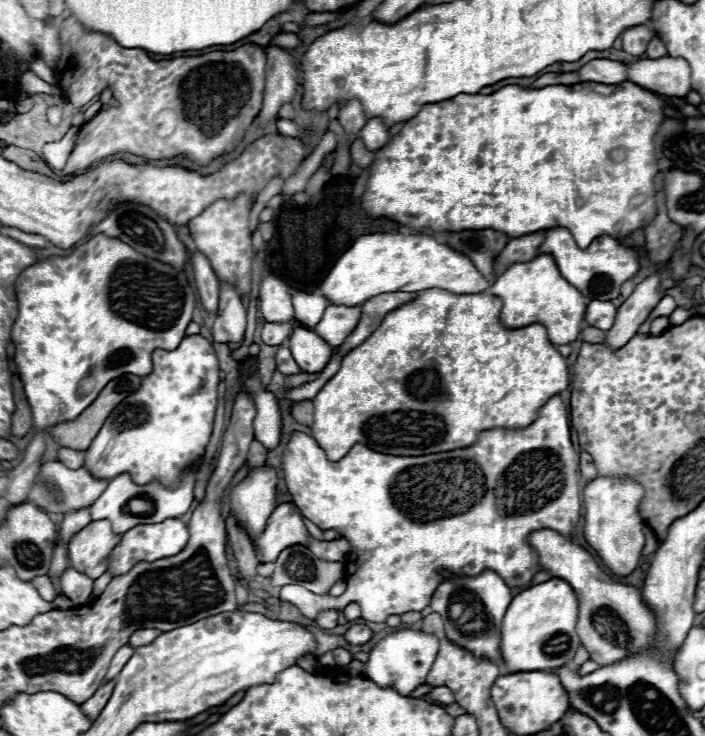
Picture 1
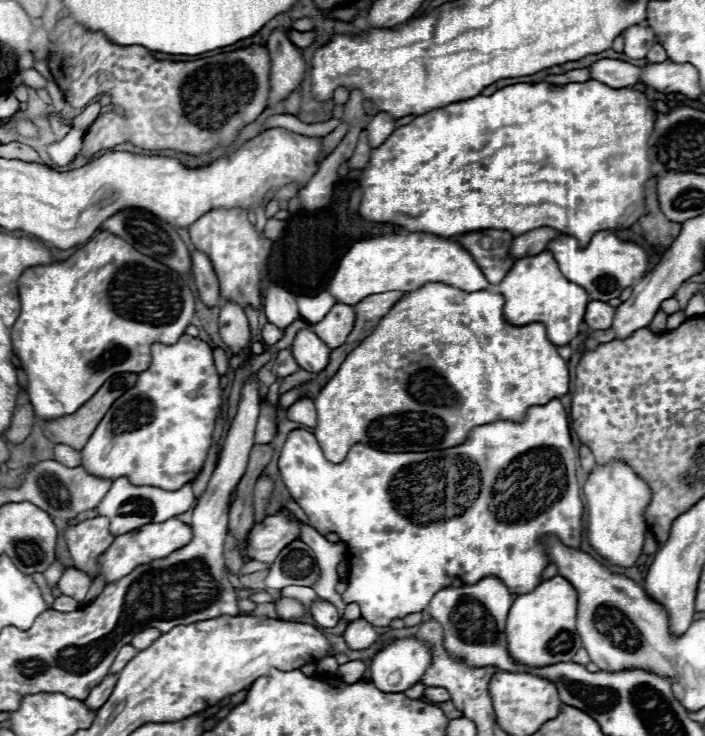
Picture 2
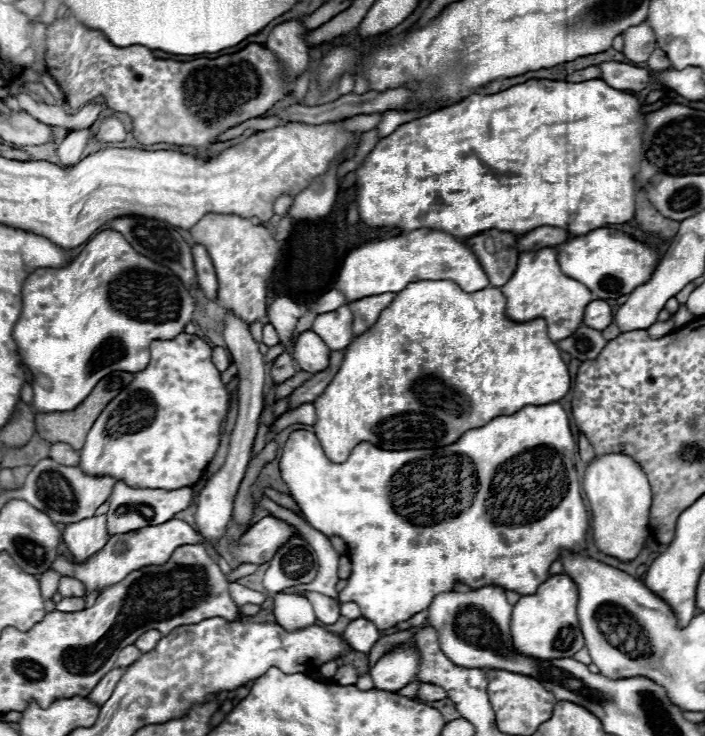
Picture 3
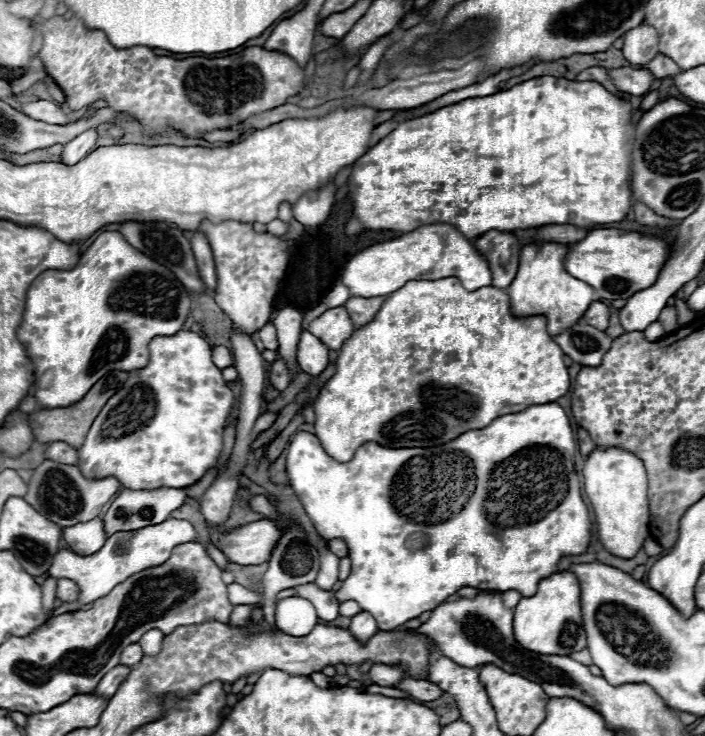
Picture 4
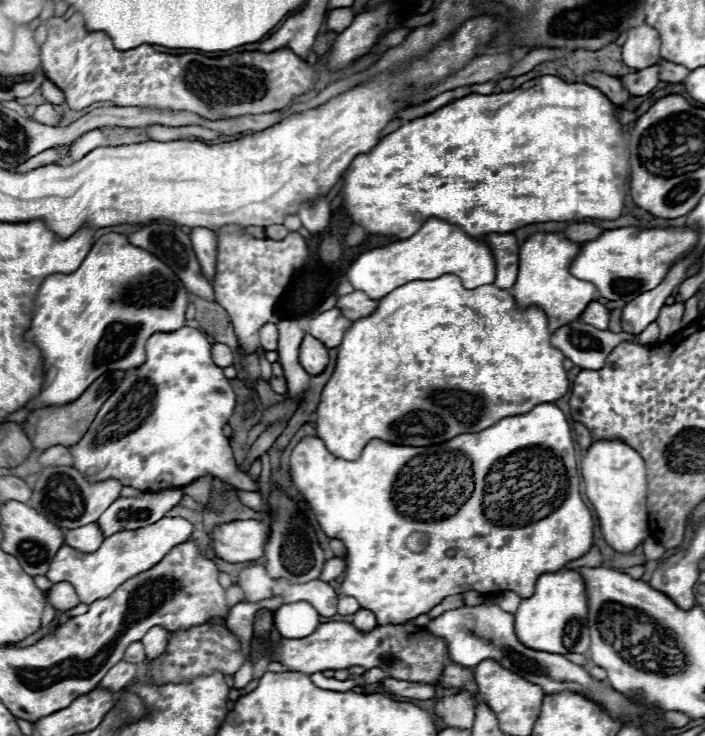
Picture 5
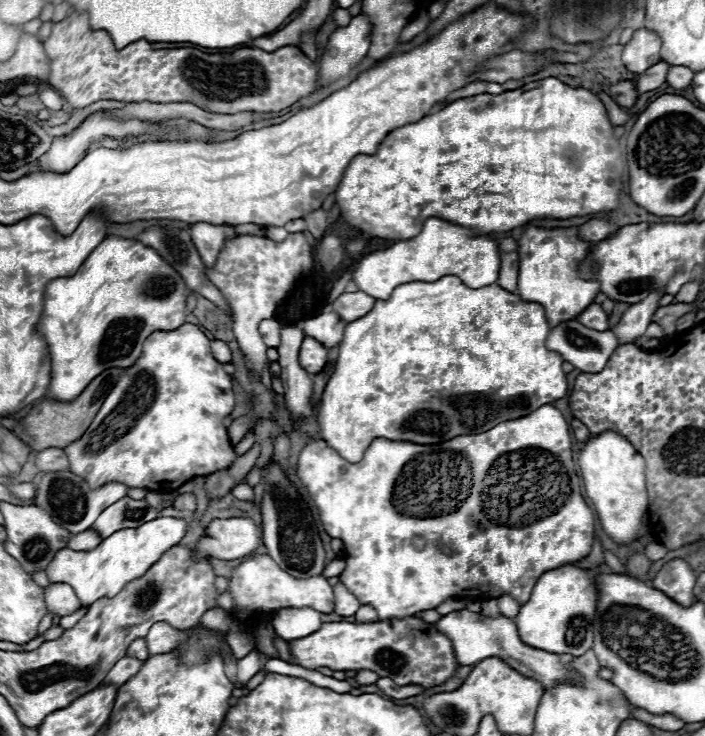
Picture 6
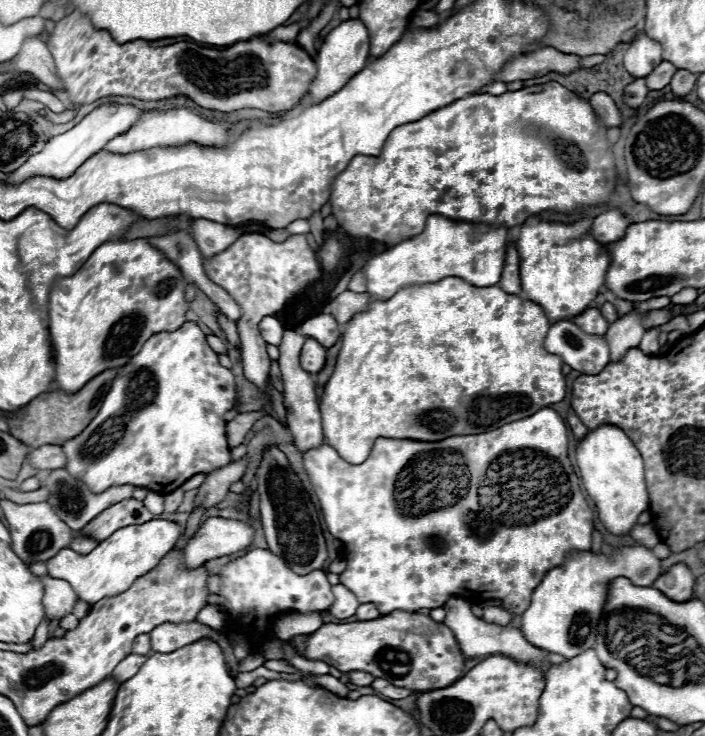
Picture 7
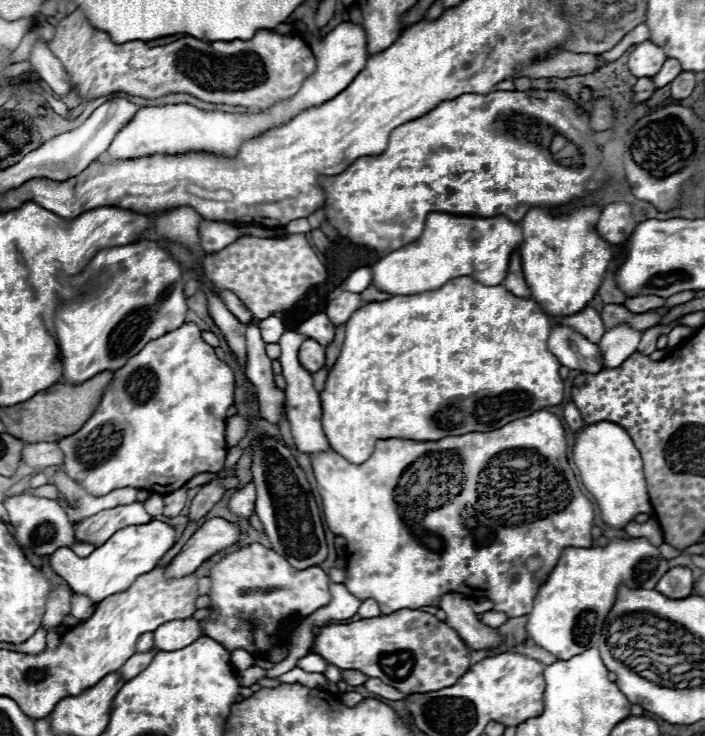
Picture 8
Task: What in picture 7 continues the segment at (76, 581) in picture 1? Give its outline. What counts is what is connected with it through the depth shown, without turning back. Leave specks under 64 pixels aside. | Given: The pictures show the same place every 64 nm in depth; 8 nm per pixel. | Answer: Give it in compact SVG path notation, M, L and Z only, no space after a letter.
M46 574L42 582L44 582L44 588L46 588L46 594L44 594L46 618L48 620L60 620L66 614L72 614L78 596L70 588L70 584L66 584L66 580L52 578L50 574Z

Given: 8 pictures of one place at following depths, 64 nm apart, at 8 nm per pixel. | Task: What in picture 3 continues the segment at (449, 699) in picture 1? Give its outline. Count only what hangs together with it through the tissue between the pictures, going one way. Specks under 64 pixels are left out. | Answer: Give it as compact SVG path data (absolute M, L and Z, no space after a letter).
M418 682L418 700L422 702L436 702L436 700L442 700L446 698L446 692L434 684L428 684L428 682Z

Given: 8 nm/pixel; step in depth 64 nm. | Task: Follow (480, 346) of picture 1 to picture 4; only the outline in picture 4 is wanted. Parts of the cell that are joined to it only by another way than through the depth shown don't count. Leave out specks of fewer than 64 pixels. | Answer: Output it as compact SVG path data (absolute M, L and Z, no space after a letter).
M454 276L438 278L438 280L412 280L412 282L404 284L400 290L392 292L384 300L384 304L378 310L378 314L374 316L374 320L360 326L360 328L356 328L352 332L352 336L340 348L338 362L336 362L336 372L326 382L326 386L320 390L320 396L314 404L314 412L316 412L316 422L314 422L316 432L314 434L320 438L324 450L338 462L352 460L354 452L370 440L380 442L382 446L388 446L388 448L440 446L440 444L446 444L446 442L454 440L456 436L460 436L468 430L486 428L498 416L516 414L516 412L522 412L522 410L526 410L528 406L534 406L534 404L556 402L558 398L562 398L568 392L568 388L570 388L570 378L568 378L568 370L564 366L564 352L552 340L552 336L546 332L546 316L542 316L542 314L524 316L524 318L514 316L510 312L508 294L500 288L494 288L494 286L484 286L484 288L478 288L474 292L468 292L468 290L462 288L460 280L454 278Z

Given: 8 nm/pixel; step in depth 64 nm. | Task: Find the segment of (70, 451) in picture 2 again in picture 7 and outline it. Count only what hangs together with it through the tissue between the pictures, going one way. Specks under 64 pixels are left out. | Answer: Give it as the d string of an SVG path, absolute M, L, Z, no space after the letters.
M44 444L28 452L28 462L38 470L58 470L66 466L66 456L60 446Z

